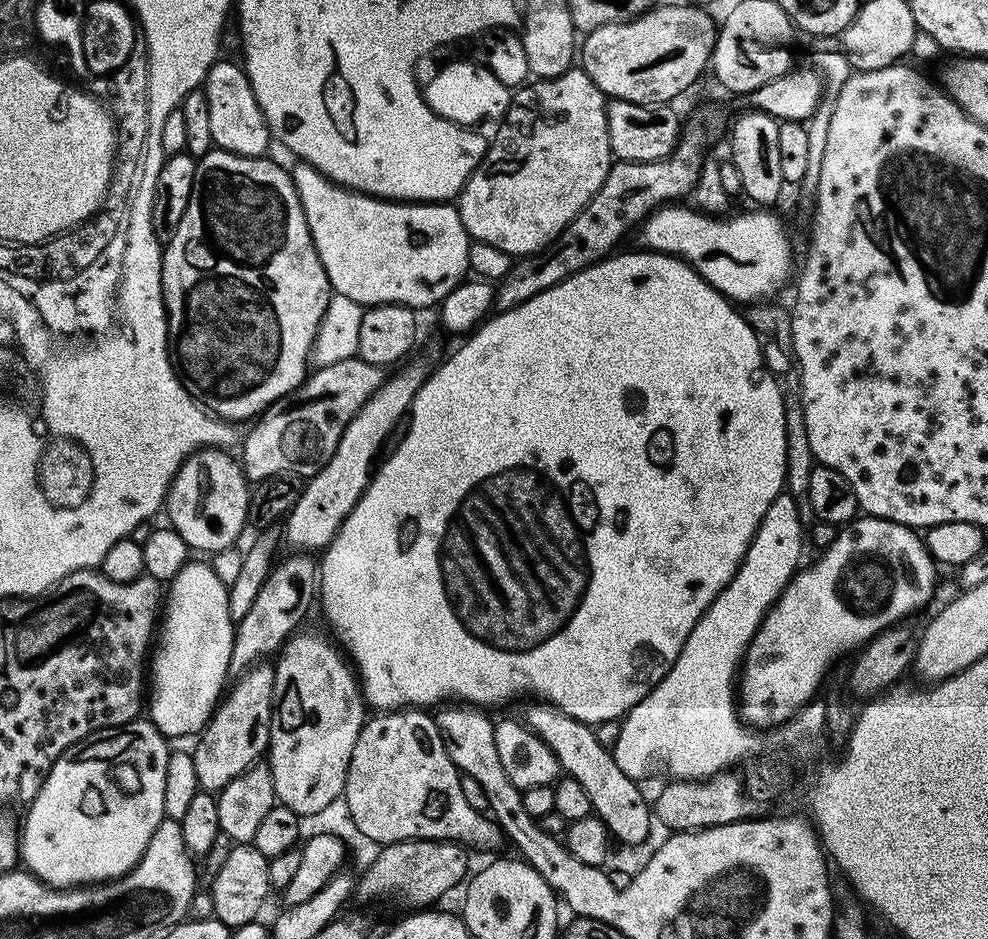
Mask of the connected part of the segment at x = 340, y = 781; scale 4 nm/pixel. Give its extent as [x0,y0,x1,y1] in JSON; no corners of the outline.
[266,635,366,818]

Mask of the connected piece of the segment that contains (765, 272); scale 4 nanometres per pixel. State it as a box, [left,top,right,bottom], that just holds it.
[638,202,794,302]

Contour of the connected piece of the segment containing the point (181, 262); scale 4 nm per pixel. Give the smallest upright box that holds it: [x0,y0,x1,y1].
[161,147,334,422]

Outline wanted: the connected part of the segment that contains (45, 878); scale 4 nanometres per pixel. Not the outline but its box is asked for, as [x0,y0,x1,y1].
[19,718,171,888]

